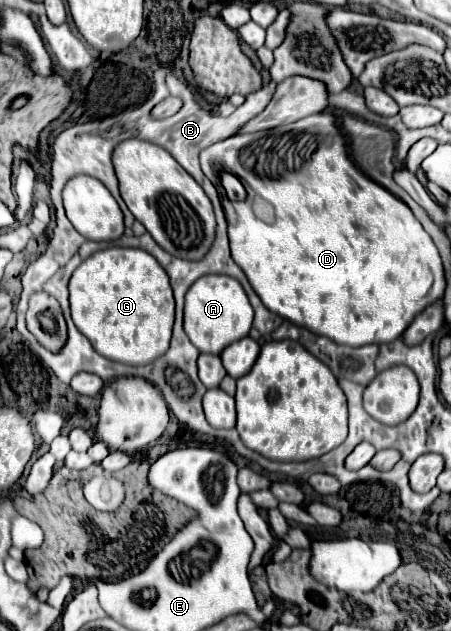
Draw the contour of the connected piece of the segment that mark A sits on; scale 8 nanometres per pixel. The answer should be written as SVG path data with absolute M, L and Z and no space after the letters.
M204 275L186 293L184 331L200 353L220 355L230 343L246 337L254 321L254 309L242 285L228 275Z

